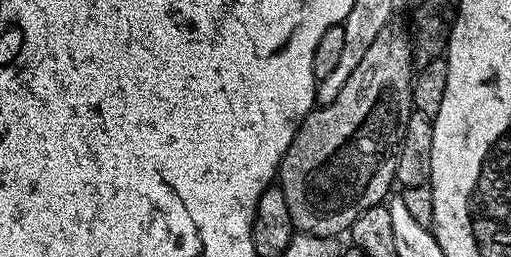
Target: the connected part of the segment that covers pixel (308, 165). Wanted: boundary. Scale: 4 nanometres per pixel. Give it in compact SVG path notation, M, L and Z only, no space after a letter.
M385 29L374 37L370 49L366 49L362 61L350 73L342 93L334 101L317 106L302 121L290 149L280 162L278 185L286 197L286 209L290 209L290 221L297 232L306 235L333 237L351 228L353 221L366 209L379 207L385 202L392 183L397 182L396 166L400 156L400 142L406 129L406 121L414 110L412 106L412 81L414 62L412 40L400 31Z

